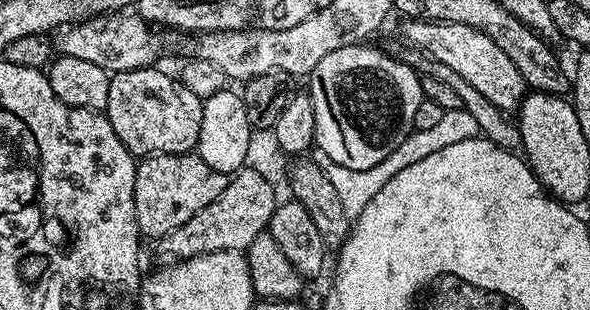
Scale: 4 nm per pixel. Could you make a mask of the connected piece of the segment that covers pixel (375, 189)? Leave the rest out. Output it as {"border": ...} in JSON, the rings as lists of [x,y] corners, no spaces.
{"border":[[[458,107],[452,111],[444,111],[441,121],[436,123],[435,127],[412,131],[409,137],[405,137],[405,141],[401,141],[401,145],[397,145],[397,149],[393,149],[393,153],[389,153],[389,157],[385,157],[385,161],[377,161],[377,165],[373,165],[373,169],[345,169],[345,165],[337,165],[328,158],[322,160],[321,166],[323,172],[329,177],[333,189],[337,189],[337,197],[341,197],[341,205],[345,209],[345,213],[357,217],[365,209],[365,205],[369,205],[369,201],[373,201],[373,197],[377,197],[381,185],[385,185],[385,181],[389,181],[389,177],[401,173],[401,169],[409,169],[409,165],[437,153],[437,149],[445,149],[445,145],[457,145],[457,141],[474,139],[479,134],[479,126],[477,121],[473,121],[473,113],[463,107]]]}

